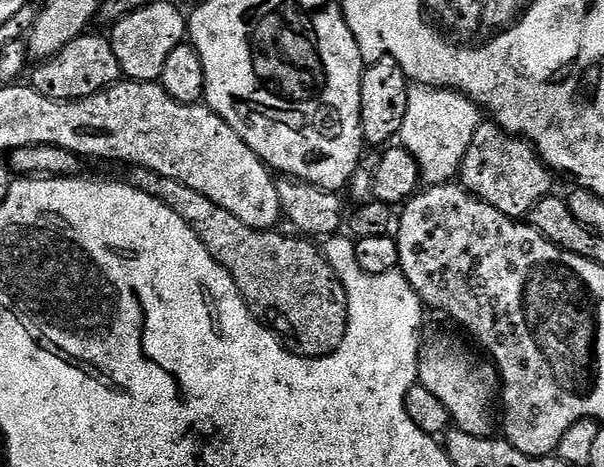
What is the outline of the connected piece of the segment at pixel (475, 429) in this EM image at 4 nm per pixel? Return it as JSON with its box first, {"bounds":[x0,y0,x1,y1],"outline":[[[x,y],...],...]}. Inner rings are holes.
{"bounds":[417,333,499,437],"outline":[[[437,333],[434,337],[424,338],[419,363],[417,364],[417,375],[419,383],[431,391],[431,395],[439,398],[439,403],[447,407],[450,422],[456,428],[467,431],[467,435],[476,437],[489,437],[493,429],[493,417],[495,421],[495,409],[489,406],[489,401],[496,402],[499,397],[499,374],[496,365],[490,363],[484,356],[476,357],[471,350],[465,349],[465,345],[457,337],[449,333]]]}

